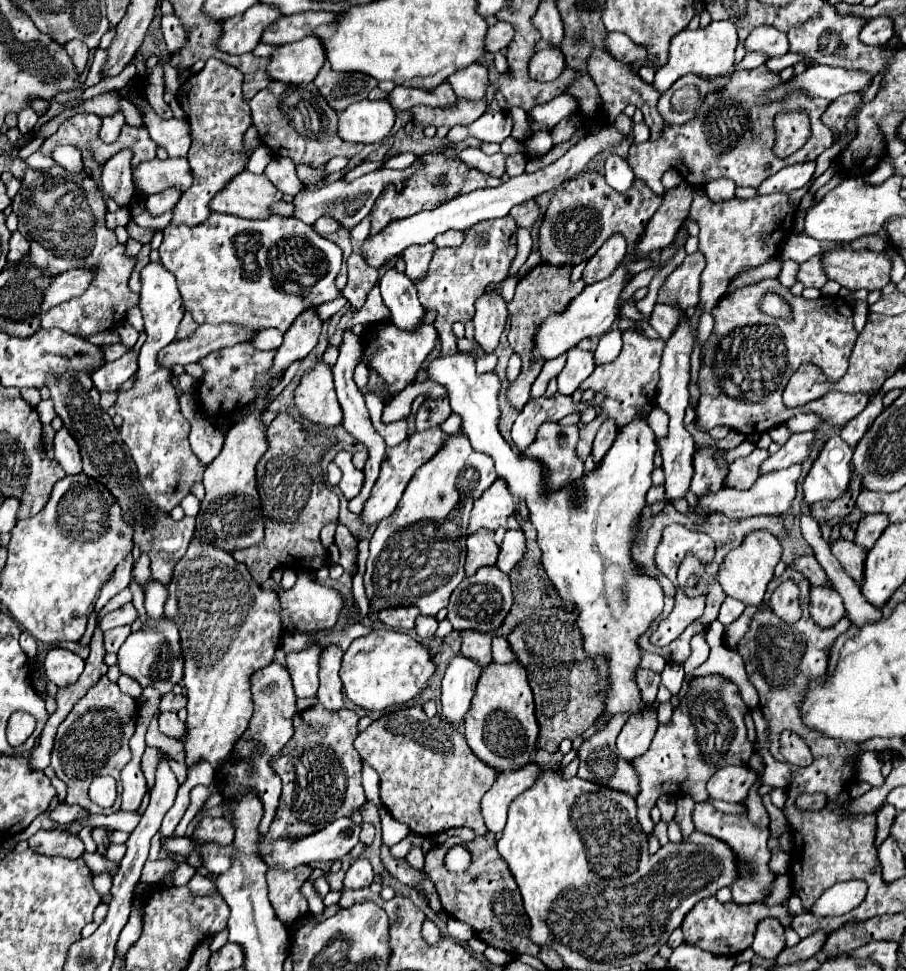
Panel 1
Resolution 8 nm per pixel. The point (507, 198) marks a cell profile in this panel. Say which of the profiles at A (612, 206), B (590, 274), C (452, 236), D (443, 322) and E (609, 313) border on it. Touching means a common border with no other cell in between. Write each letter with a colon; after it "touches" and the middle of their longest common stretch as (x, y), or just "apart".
A: touches (568, 180)
B: apart
C: touches (449, 229)
D: touches (486, 220)
E: apart

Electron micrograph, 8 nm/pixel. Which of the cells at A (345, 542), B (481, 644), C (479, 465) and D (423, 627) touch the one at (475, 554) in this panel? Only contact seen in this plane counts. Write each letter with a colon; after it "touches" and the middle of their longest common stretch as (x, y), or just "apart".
A: apart
B: apart
C: touches (465, 555)
D: apart

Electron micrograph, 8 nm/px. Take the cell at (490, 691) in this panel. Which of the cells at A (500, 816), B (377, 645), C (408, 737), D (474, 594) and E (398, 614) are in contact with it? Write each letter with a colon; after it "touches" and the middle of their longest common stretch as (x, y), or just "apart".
A: touches (515, 769)
B: apart
C: touches (476, 755)
D: apart
E: apart

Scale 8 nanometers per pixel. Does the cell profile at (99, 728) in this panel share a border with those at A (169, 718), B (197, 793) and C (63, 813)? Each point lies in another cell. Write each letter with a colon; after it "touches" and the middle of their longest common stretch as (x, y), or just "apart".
A: apart
B: apart
C: touches (74, 804)

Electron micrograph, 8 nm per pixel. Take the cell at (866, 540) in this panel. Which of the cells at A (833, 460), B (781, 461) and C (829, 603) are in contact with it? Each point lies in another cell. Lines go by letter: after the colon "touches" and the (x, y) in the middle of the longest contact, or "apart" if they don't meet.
A: apart
B: apart
C: apart

